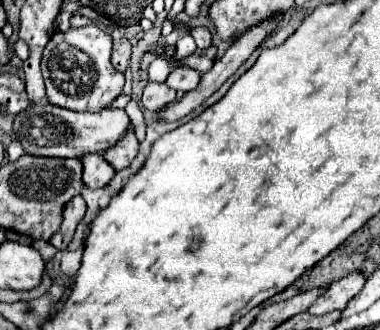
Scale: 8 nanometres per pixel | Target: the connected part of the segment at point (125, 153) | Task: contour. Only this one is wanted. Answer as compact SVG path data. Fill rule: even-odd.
M129 128L129 132L125 132L125 136L121 138L121 142L113 144L111 148L107 148L103 152L103 158L115 168L115 170L123 170L129 166L129 162L133 160L133 156L137 154L137 148L139 148L139 142L133 134L133 130Z

